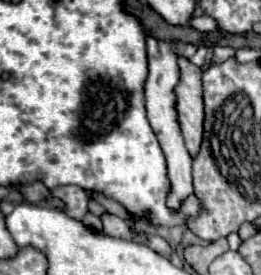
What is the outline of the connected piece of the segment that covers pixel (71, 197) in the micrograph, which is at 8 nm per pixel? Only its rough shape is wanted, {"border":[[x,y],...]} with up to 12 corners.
{"border":[[59,186],[51,196],[65,202],[67,214],[81,220],[89,194],[79,186]]}

